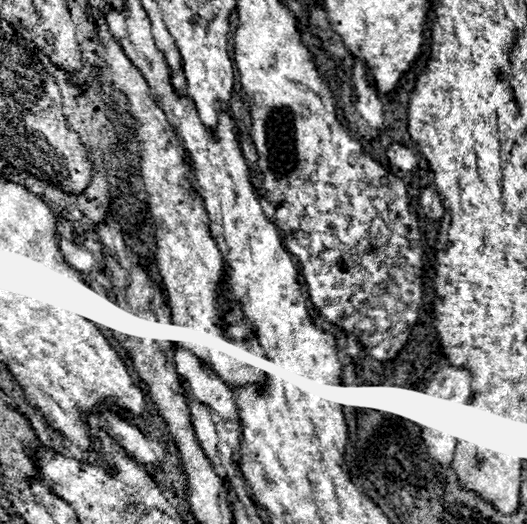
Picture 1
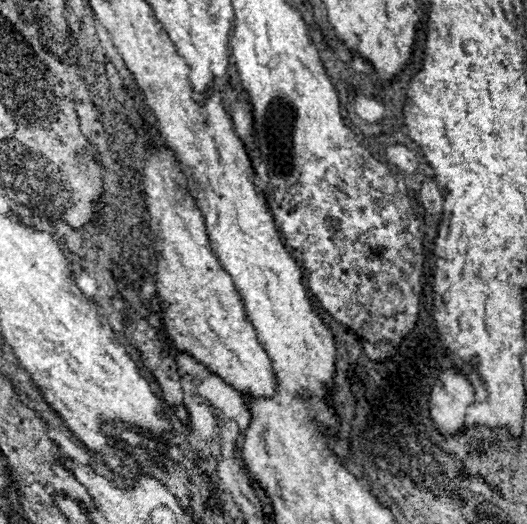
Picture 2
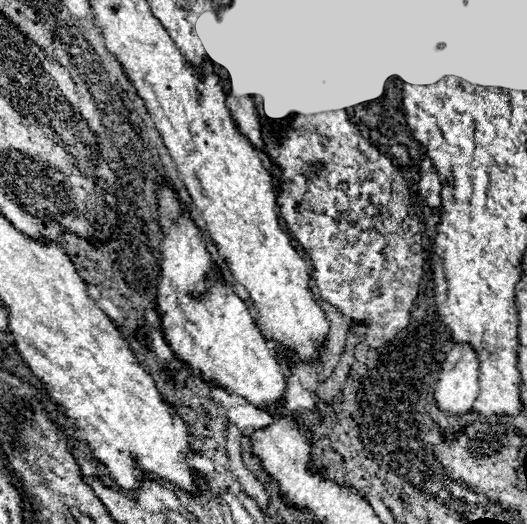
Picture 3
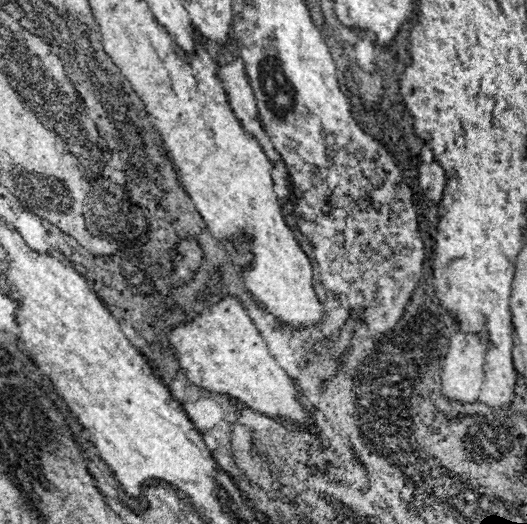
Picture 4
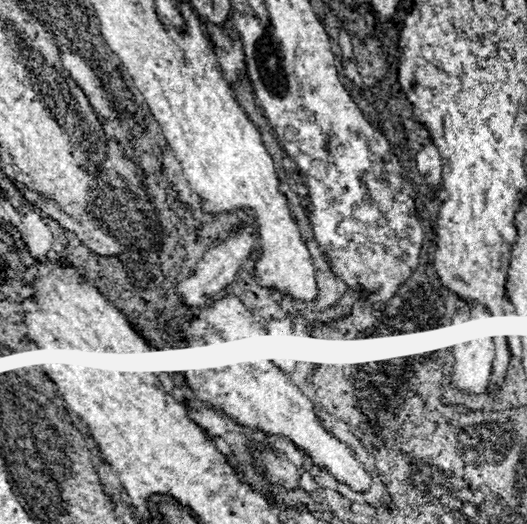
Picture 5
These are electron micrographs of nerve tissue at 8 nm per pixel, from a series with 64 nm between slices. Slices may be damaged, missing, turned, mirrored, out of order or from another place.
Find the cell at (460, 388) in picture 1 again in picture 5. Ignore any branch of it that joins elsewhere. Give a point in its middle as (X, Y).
(474, 351)

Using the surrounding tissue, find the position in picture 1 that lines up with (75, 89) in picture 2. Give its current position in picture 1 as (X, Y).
(77, 82)

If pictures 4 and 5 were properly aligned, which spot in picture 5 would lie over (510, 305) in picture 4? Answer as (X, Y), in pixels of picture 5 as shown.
(509, 295)

